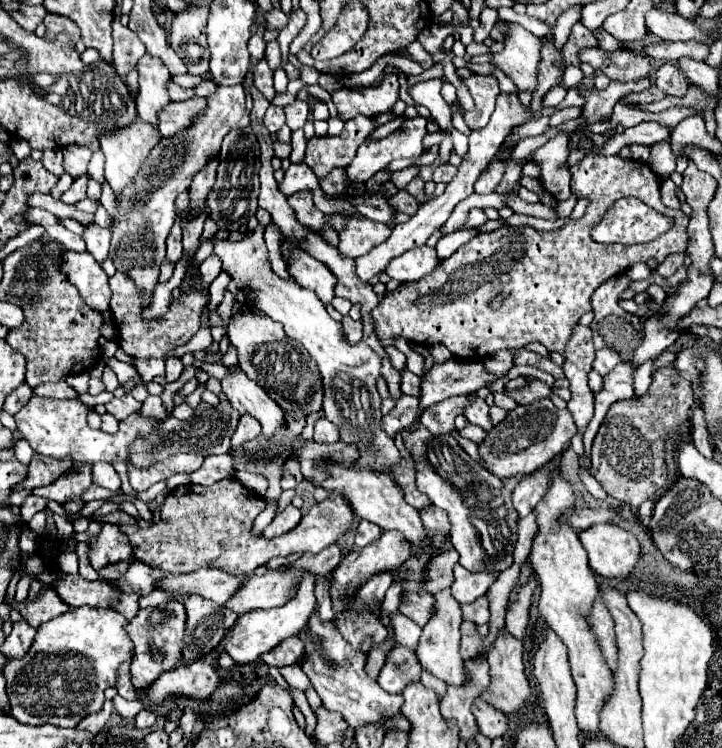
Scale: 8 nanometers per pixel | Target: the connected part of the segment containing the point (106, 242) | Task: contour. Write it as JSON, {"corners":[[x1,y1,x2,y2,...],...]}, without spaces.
{"corners":[[88,224,84,226,82,238,86,242,86,250,96,258,98,264,102,264,102,260,108,256,110,250,110,230,100,228,98,224]]}

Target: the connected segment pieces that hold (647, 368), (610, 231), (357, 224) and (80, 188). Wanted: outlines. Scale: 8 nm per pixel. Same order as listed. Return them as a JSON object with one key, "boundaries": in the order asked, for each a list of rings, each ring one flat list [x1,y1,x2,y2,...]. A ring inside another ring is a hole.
{"boundaries":[[[649,360,640,366,635,372,634,378,634,397,641,397,644,395,650,384,652,383,651,372,654,361]],[[638,198,616,200,602,220,592,226,592,238,604,244,650,242,664,234,672,220,658,214]],[[340,212,346,218,346,226,342,232,338,232,338,250,342,256,358,258,366,252,370,252,376,244,382,244,390,236,390,226,372,222,372,220,360,220,352,216,350,212]],[[88,174,76,178,74,184,72,184,64,194,62,194,62,200,64,200,66,204,74,204,74,202,86,198,86,182,88,182,88,178,90,178]]]}

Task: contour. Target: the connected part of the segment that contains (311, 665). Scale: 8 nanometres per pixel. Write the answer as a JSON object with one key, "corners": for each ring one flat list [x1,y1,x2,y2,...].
{"corners":[[318,604,314,608,314,618,310,618,310,626,306,626,306,630,298,638,302,638,302,642,306,642,306,652,300,660,300,668,310,678,312,686,316,688,316,692,322,698,322,704,328,710,340,712,344,716,344,720,348,722,348,726,352,726,352,728,384,722,384,718,386,718,386,722,384,722,386,730,398,728,398,730,410,732,410,722,400,714,402,696,388,694,386,690,382,690,378,686,376,680,372,680,366,674,366,670,364,670,366,656,362,652,356,652,342,638,342,634,338,634,334,620,322,622,318,618]]}

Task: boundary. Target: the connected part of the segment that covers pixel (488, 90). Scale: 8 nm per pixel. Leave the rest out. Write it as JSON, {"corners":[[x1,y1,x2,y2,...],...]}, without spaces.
{"corners":[[472,74,470,78,464,80,464,84,468,86,472,98,474,98,474,110,464,114,464,122,470,130,480,130,488,124,492,112,494,112,494,102,496,96,500,92,498,88,498,80,494,76,478,76]]}

